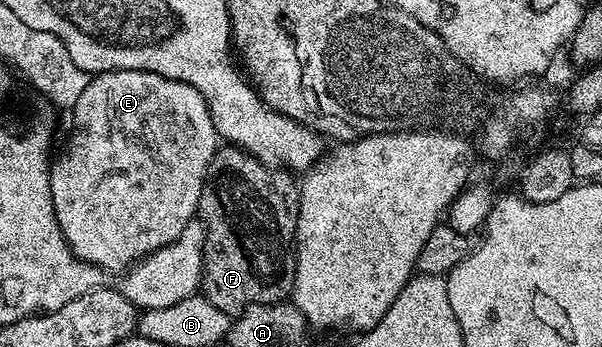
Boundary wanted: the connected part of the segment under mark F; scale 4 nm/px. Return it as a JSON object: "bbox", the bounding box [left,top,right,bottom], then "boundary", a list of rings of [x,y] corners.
{"bbox":[197,144,299,316],"boundary":[[[232,144],[222,145],[207,168],[203,192],[197,205],[199,220],[205,225],[200,293],[227,315],[236,316],[255,304],[284,302],[293,293],[299,186],[292,177],[294,175],[288,169],[270,168],[248,150],[240,150]]]}

